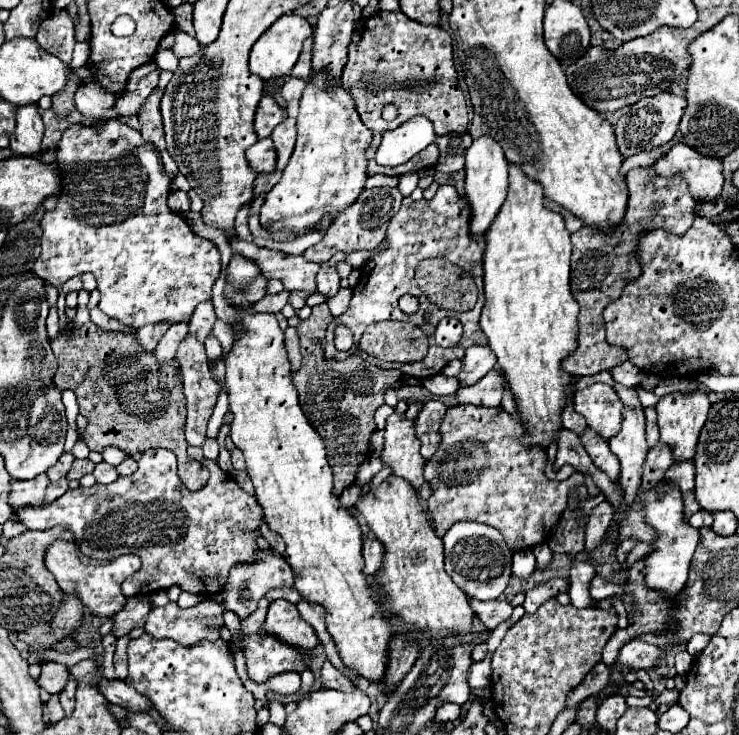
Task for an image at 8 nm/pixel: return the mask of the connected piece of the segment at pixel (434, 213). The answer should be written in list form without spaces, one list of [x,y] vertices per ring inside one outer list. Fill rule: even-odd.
[[[443,184],[439,186],[437,194],[431,200],[417,200],[413,202],[411,198],[403,198],[403,204],[399,208],[399,212],[393,216],[385,240],[383,240],[385,248],[375,248],[371,250],[371,256],[367,260],[367,264],[361,268],[361,278],[359,278],[359,286],[355,286],[353,290],[353,298],[351,304],[347,308],[347,312],[343,316],[337,316],[327,328],[327,346],[325,346],[325,356],[327,358],[347,358],[353,350],[359,348],[359,338],[365,332],[365,328],[373,322],[379,320],[396,320],[403,322],[413,322],[417,324],[421,330],[425,330],[425,334],[429,336],[429,340],[433,340],[433,330],[437,326],[437,322],[441,318],[447,316],[447,312],[439,310],[439,308],[422,308],[421,306],[431,306],[431,302],[419,290],[419,286],[415,286],[413,274],[415,268],[419,266],[421,260],[425,258],[447,258],[449,262],[453,262],[455,266],[463,268],[465,272],[471,272],[475,266],[479,266],[479,276],[475,276],[475,280],[479,280],[477,288],[479,288],[479,296],[483,296],[483,276],[481,276],[481,258],[483,258],[483,240],[479,238],[479,242],[471,242],[471,238],[467,238],[467,200],[463,196],[457,194],[457,190],[451,184]],[[403,294],[411,294],[417,296],[419,301],[419,312],[413,316],[405,316],[398,306],[398,301]],[[335,326],[347,326],[353,332],[353,348],[347,352],[339,352],[335,348]]]

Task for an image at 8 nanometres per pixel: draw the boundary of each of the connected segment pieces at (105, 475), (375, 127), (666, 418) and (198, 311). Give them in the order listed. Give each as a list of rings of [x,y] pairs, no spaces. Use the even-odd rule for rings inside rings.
[[[99,462],[99,464],[95,464],[93,476],[95,476],[95,480],[97,480],[99,484],[111,484],[111,482],[115,482],[115,480],[119,478],[115,466],[111,466],[111,464],[107,464],[107,462]]]
[[[377,12],[365,22],[361,40],[349,46],[349,60],[343,68],[343,84],[349,86],[363,124],[373,132],[372,142],[365,153],[369,174],[403,176],[407,172],[429,170],[437,164],[437,144],[427,146],[401,166],[375,164],[374,153],[380,144],[381,132],[393,130],[395,126],[403,124],[405,118],[425,116],[433,122],[437,136],[467,130],[467,106],[457,84],[451,36],[441,26],[421,24],[407,18],[403,12]],[[387,104],[393,104],[399,110],[397,118],[391,122],[383,120],[381,116],[383,106]]]
[[[703,390],[693,392],[671,392],[659,400],[655,406],[659,414],[659,430],[661,442],[667,442],[673,448],[675,460],[691,460],[695,456],[695,446],[699,440],[699,432],[707,420],[707,412],[711,408],[709,396]]]
[[[203,302],[203,306],[195,308],[195,314],[189,320],[189,336],[195,336],[199,342],[205,342],[211,334],[211,326],[215,322],[215,312],[211,302]]]

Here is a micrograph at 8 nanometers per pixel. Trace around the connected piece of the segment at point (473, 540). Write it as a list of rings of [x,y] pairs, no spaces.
[[[457,522],[447,530],[443,542],[445,570],[469,598],[497,600],[503,594],[511,578],[511,550],[499,530],[477,522]]]

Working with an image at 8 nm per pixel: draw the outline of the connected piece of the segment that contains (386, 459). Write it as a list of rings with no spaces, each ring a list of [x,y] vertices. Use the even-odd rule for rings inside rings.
[[[391,414],[385,426],[385,446],[381,450],[383,466],[391,468],[393,476],[407,480],[421,500],[429,498],[429,484],[423,480],[423,456],[419,454],[419,440],[415,438],[413,420]]]

